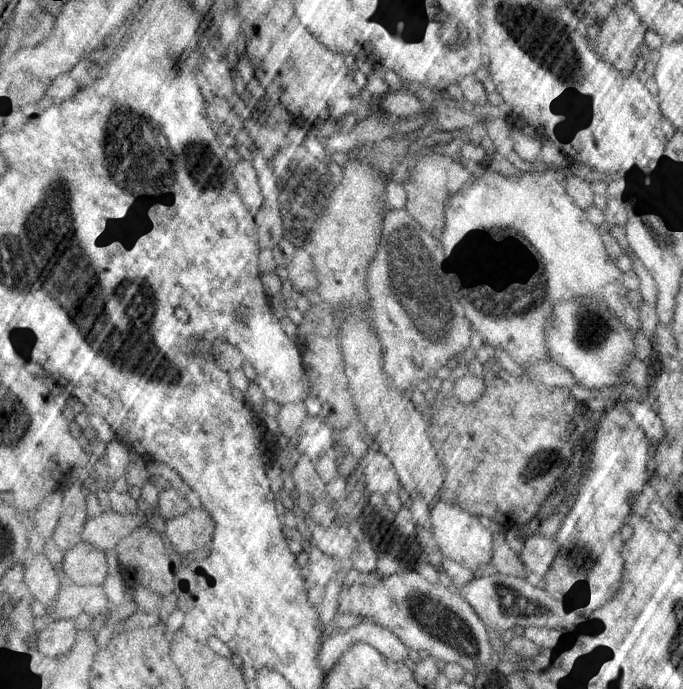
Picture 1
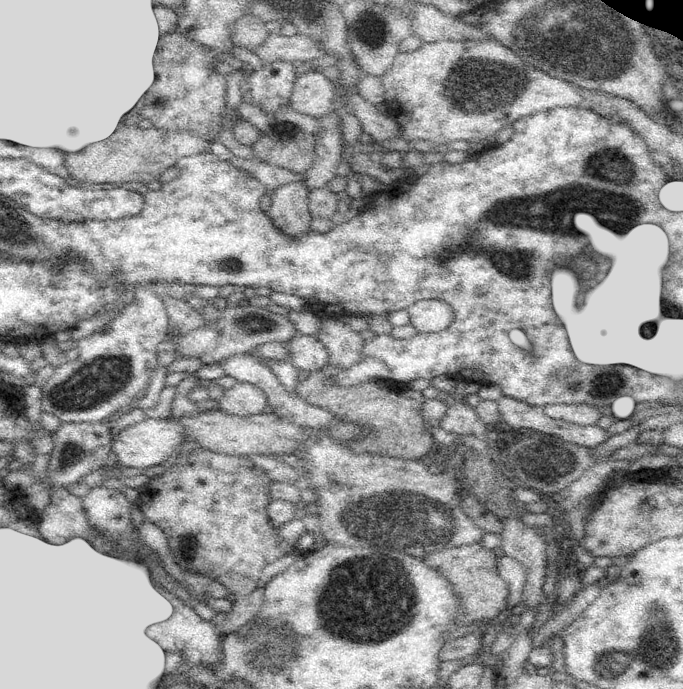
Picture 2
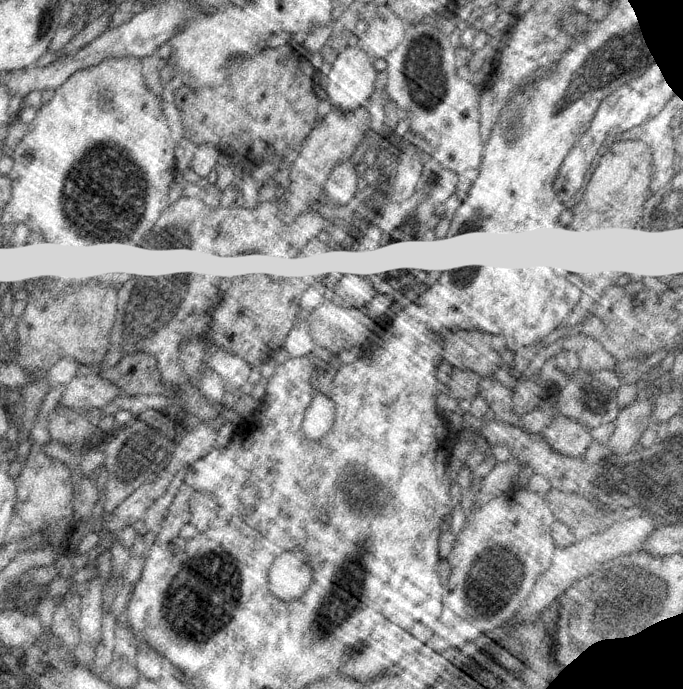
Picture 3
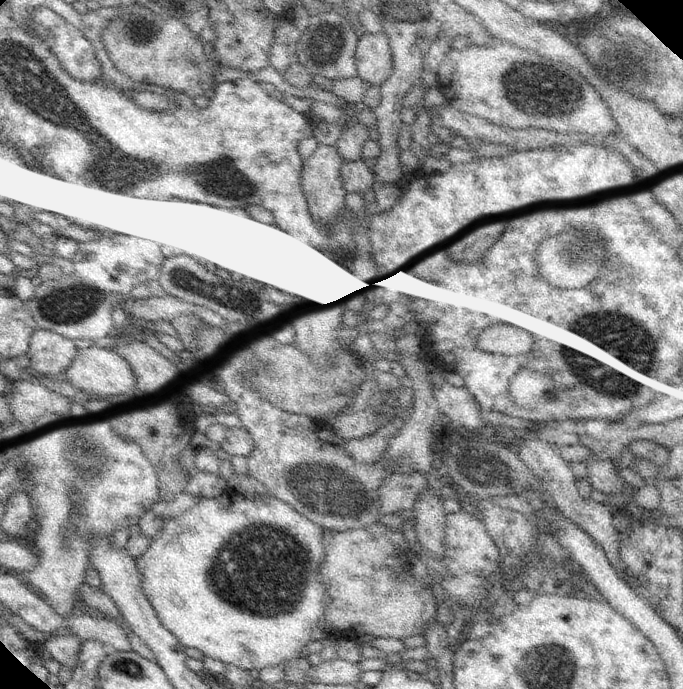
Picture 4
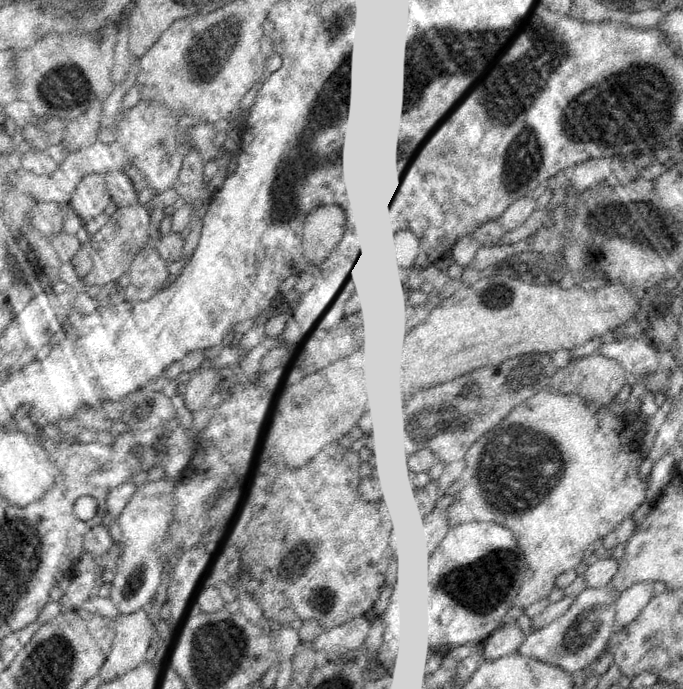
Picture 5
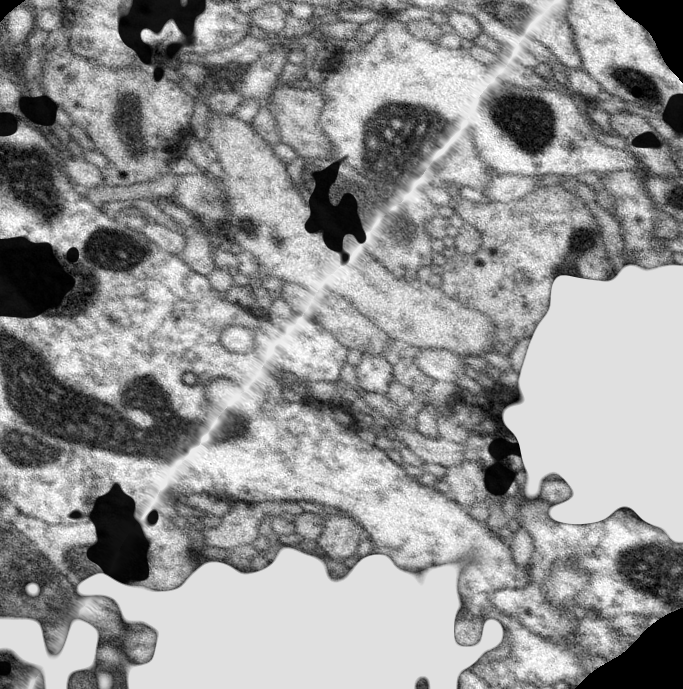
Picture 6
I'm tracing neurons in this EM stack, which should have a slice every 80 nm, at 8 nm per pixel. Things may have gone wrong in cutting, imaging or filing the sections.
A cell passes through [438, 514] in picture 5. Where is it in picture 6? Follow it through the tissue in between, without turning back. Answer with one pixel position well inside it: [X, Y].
[505, 188]

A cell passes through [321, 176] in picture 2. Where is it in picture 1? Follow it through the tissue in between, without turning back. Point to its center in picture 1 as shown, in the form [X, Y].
[106, 532]

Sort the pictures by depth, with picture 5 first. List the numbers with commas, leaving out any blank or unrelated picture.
5, 6, 1, 2, 3, 4

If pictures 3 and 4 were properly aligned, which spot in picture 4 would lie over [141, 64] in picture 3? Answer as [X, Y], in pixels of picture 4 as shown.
[139, 552]

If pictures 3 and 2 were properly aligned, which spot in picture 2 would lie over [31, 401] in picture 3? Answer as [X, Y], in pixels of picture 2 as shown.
[545, 581]

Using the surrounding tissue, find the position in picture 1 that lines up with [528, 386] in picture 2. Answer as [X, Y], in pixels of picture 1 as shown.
[243, 234]

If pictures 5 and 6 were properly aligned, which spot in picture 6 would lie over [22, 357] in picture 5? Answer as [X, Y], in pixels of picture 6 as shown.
[460, 624]

